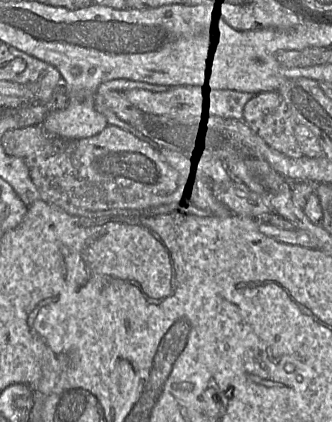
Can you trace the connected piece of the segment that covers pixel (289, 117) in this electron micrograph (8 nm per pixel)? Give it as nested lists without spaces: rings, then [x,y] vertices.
[[[277,91],[257,95],[246,103],[243,120],[278,152],[291,158],[303,156],[295,138],[297,121],[283,98]]]

